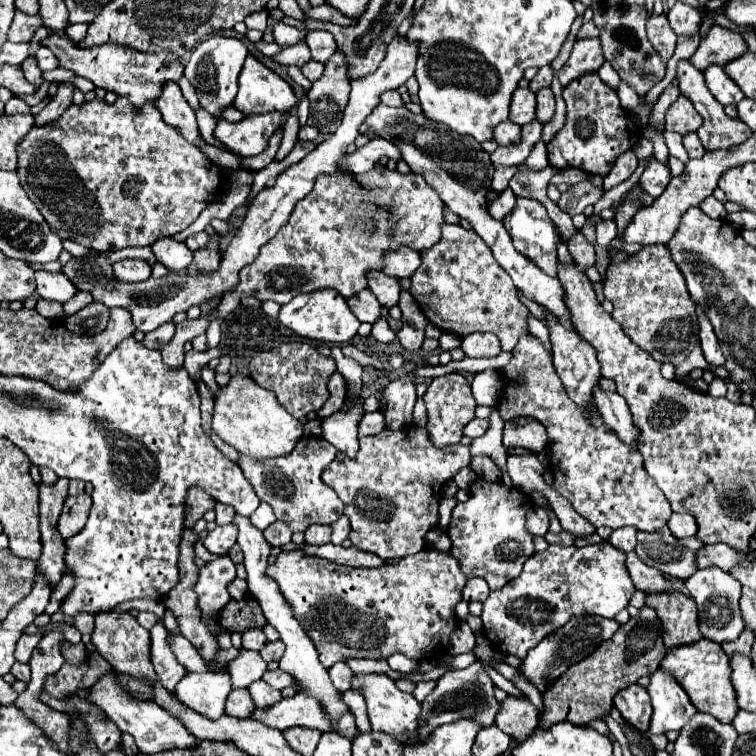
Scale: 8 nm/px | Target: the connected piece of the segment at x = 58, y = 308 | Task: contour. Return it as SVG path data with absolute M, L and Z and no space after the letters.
M40 299L38 305L36 305L36 309L38 309L44 317L48 317L48 319L62 319L62 315L64 315L62 303L54 303L54 301L44 301L44 299Z

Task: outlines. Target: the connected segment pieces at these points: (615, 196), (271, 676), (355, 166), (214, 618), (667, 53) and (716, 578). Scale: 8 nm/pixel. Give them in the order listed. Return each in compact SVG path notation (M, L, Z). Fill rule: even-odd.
M649 159L639 160L638 167L635 172L631 175L629 179L620 183L618 187L614 187L614 189L610 189L610 191L606 191L604 195L602 195L602 199L594 205L594 215L592 217L596 217L596 219L600 219L600 211L602 209L606 209L606 207L612 207L612 203L618 203L620 199L622 199L622 195L634 185L634 183L638 183L641 174L646 168Z
M268 671L264 677L264 681L268 681L274 689L284 689L284 687L292 687L292 677L288 677L288 673L284 671Z
M374 139L374 141L368 141L364 147L356 149L352 155L346 155L344 161L340 163L340 169L348 169L354 175L362 175L362 173L372 171L382 157L388 157L394 161L402 159L400 149L392 141Z
M220 555L214 561L208 561L198 573L198 581L194 585L194 591L198 595L198 609L202 613L202 623L214 637L226 631L220 625L218 615L230 601L228 585L234 579L236 565L228 555Z
M650 15L648 23L646 23L646 31L648 31L648 39L652 43L652 47L658 51L660 59L664 63L670 61L670 57L674 55L676 49L676 33L672 33L666 15Z
M708 567L708 569L698 569L692 573L692 577L686 579L686 589L690 597L698 605L698 623L700 623L700 633L714 641L714 643L724 643L724 641L736 641L740 633L744 631L744 621L738 609L738 599L740 599L740 583L726 571L718 567Z

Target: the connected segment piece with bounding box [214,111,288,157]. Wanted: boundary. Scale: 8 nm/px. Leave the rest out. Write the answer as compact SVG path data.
M264 113L264 115L246 115L238 123L220 119L214 135L236 155L250 157L264 151L270 135L288 119L288 113Z

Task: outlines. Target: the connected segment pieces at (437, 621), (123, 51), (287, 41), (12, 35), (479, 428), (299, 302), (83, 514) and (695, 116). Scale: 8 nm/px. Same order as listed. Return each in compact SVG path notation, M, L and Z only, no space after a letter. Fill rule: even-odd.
M422 549L412 557L404 557L400 563L388 563L376 569L340 565L328 559L310 557L302 551L282 551L276 563L268 565L266 573L278 581L278 587L292 605L296 617L300 617L308 635L316 641L320 661L326 669L346 657L388 659L394 653L410 655L410 659L416 661L442 657L448 653L450 633L456 627L454 605L462 599L462 589L466 585L466 577L460 573L454 557L436 549Z
M64 33L48 35L42 41L42 45L52 49L52 53L58 57L64 69L70 69L76 75L90 79L96 87L102 87L106 91L114 91L120 97L126 97L138 109L140 105L144 105L144 101L148 99L154 101L160 95L160 85L164 85L164 81L178 81L184 73L182 61L170 53L142 53L142 51L114 45L114 43L82 49L74 41L70 41Z
M278 21L276 23L276 27L274 27L274 39L276 39L276 43L278 45L282 45L282 47L290 47L290 45L296 45L298 41L300 41L300 29L296 29L296 27L292 27L292 25L286 25L286 23L282 23L282 21Z
M16 11L14 21L8 31L8 41L12 43L30 43L34 31L42 27L40 15L24 15L22 11Z
M472 419L466 427L464 427L464 435L474 439L474 437L480 437L484 435L484 431L488 429L488 419Z
M318 289L306 295L296 295L290 303L282 305L278 319L282 325L290 327L300 337L318 339L318 341L336 343L336 345L348 343L358 333L358 327L360 327L360 321L352 315L352 311L348 309L348 303L336 289Z
M80 493L76 497L66 497L64 509L58 519L58 531L64 539L74 537L86 525L88 513L92 507L92 497L88 493Z
M680 95L666 113L666 131L676 131L680 135L686 135L690 131L698 131L700 125L702 125L700 113L688 99Z

